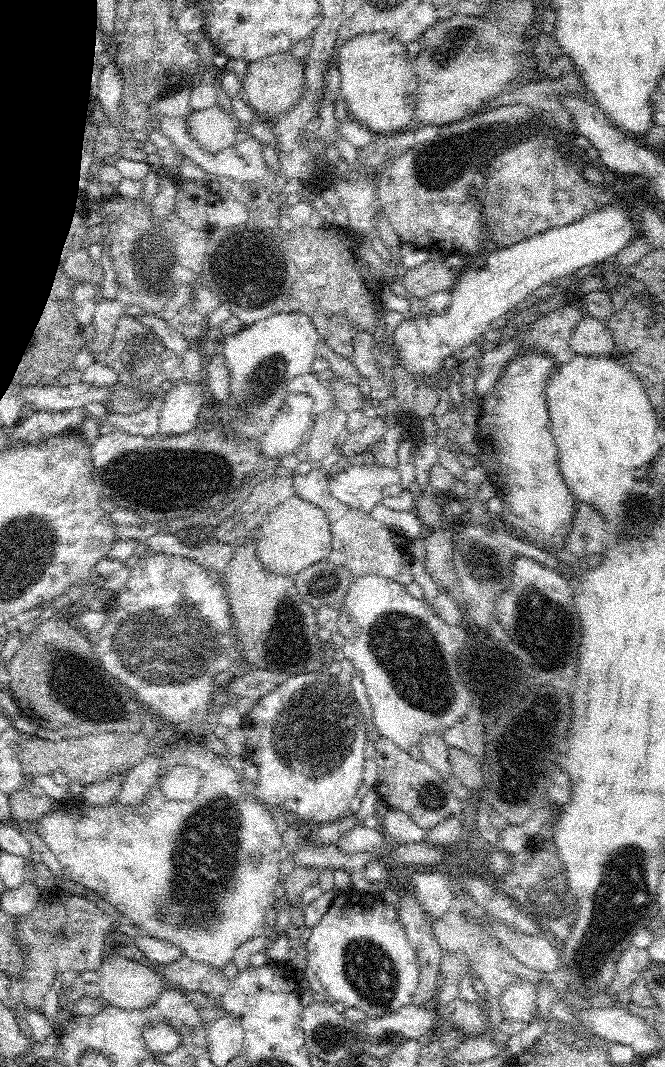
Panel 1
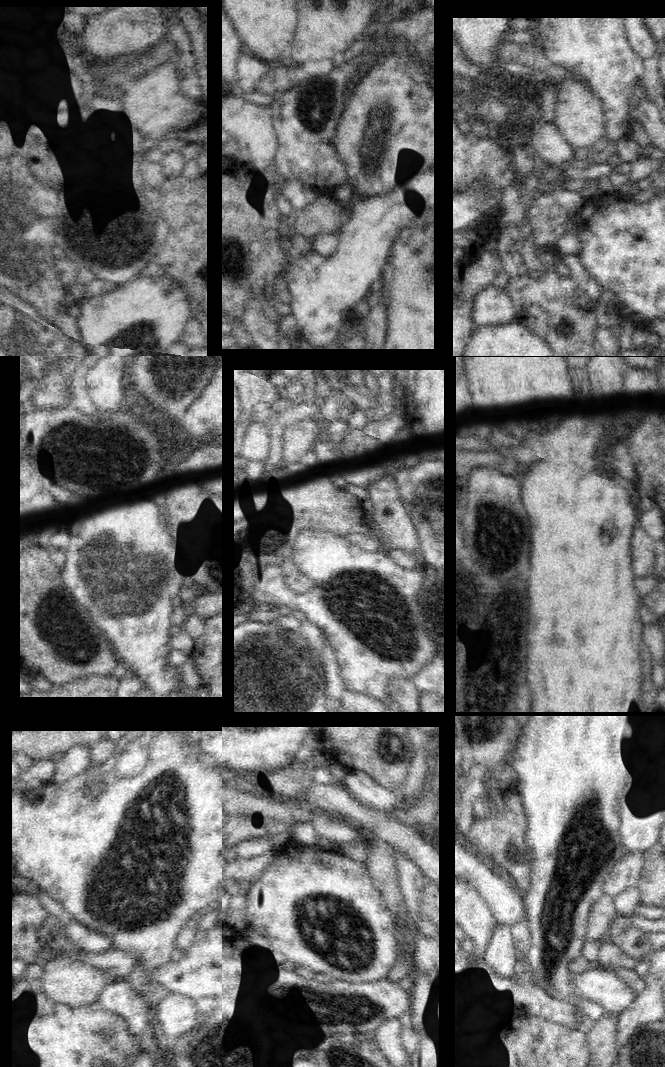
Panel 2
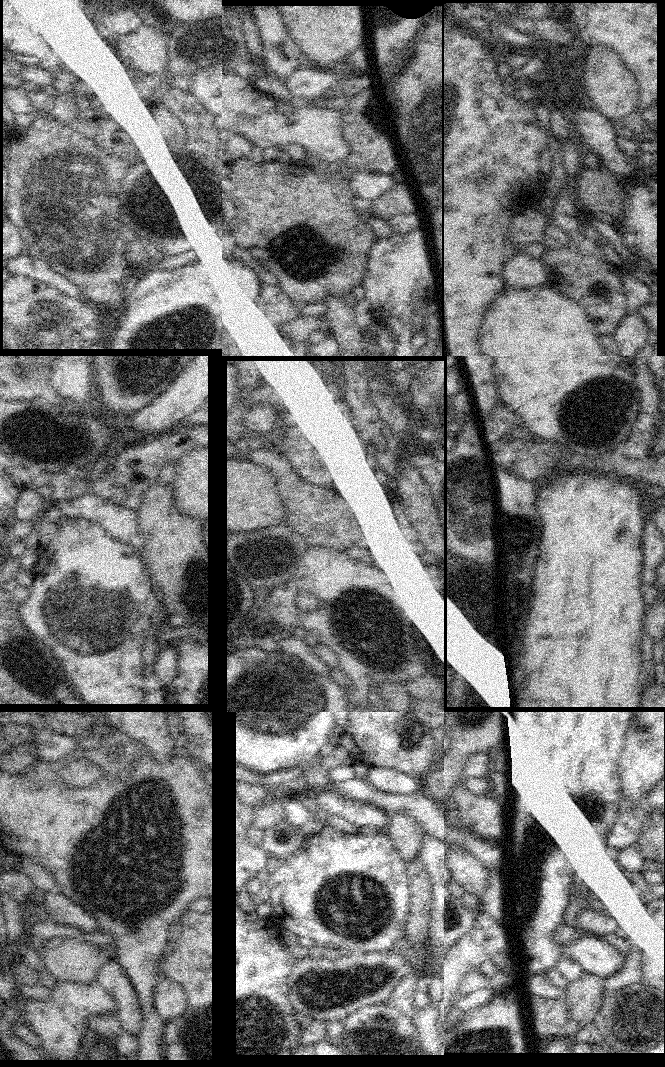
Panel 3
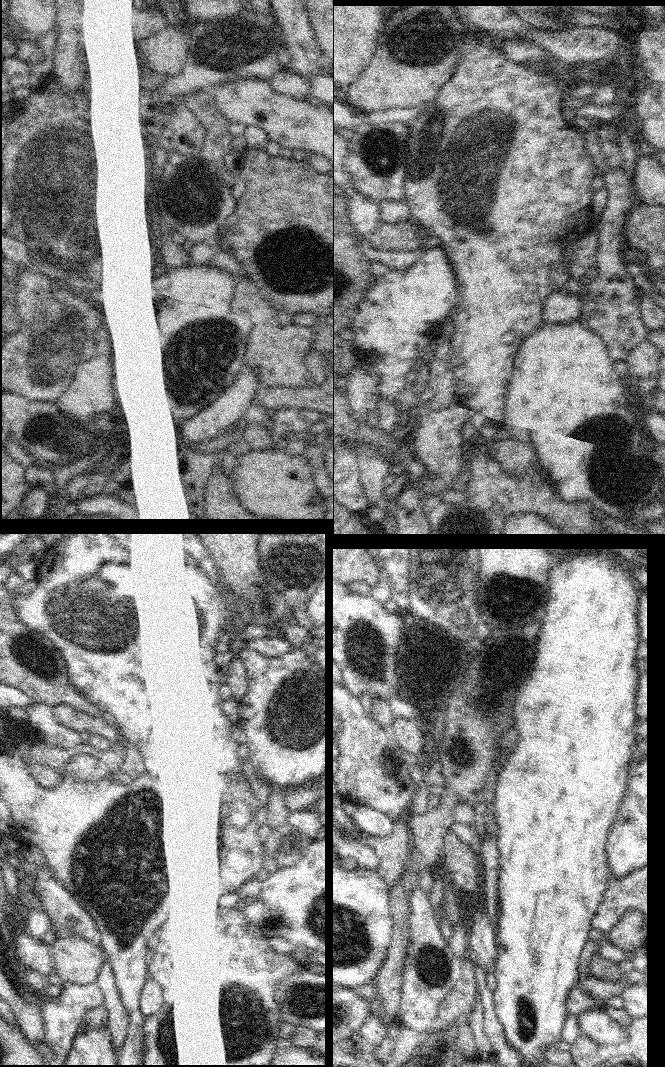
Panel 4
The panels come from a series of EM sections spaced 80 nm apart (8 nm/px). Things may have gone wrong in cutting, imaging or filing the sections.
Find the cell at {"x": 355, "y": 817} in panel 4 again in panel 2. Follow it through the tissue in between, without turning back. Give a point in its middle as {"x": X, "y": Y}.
{"x": 360, "y": 786}

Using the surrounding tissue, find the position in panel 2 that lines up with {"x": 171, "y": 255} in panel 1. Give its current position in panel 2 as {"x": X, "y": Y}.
{"x": 17, "y": 218}

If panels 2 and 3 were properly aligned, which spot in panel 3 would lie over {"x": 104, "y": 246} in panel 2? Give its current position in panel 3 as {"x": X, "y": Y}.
{"x": 167, "y": 221}

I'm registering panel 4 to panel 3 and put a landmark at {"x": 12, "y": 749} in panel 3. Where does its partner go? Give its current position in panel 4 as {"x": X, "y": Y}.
{"x": 18, "y": 737}

